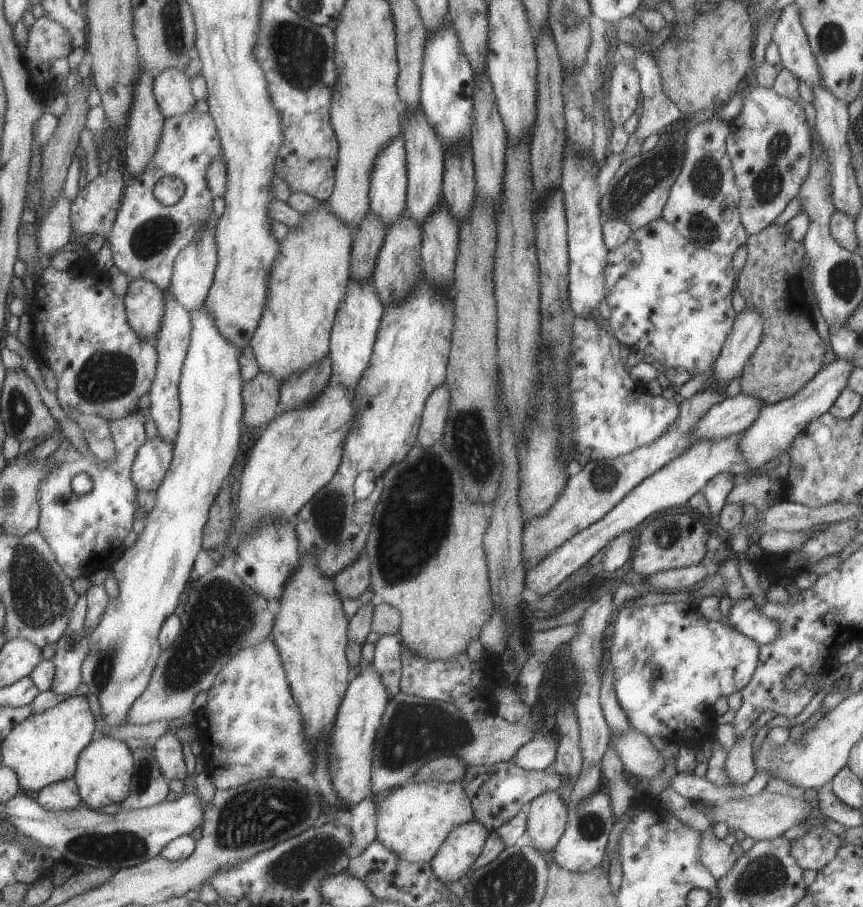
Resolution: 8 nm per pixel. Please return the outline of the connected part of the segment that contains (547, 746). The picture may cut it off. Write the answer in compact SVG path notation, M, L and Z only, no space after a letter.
M554 732L543 737L537 736L531 742L526 742L513 754L513 764L523 770L539 771L549 767L555 760L558 735Z

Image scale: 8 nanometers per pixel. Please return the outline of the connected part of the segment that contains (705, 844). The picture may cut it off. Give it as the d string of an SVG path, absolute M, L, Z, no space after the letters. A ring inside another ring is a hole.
M711 829L700 833L699 836L701 840L697 844L697 858L701 866L709 870L713 878L719 880L735 864L738 851L716 838Z

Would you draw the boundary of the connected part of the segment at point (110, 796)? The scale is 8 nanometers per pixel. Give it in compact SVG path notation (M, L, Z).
M106 736L92 740L79 752L73 776L81 801L91 810L100 810L113 802L115 804L123 802L129 794L133 769L134 762L130 748L123 741Z

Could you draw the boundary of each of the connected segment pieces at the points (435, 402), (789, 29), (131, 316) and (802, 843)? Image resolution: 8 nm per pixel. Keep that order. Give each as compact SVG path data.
M447 382L437 386L425 400L421 414L421 420L416 436L419 446L427 448L435 442L442 440L447 411L450 403L449 388Z
M794 3L781 8L772 31L772 40L777 45L780 63L796 79L803 80L808 87L823 85Z
M143 278L128 280L123 299L126 318L131 330L153 344L161 316L163 316L163 291Z
M821 824L811 826L801 837L789 841L791 856L799 868L817 872L835 856L841 840Z

